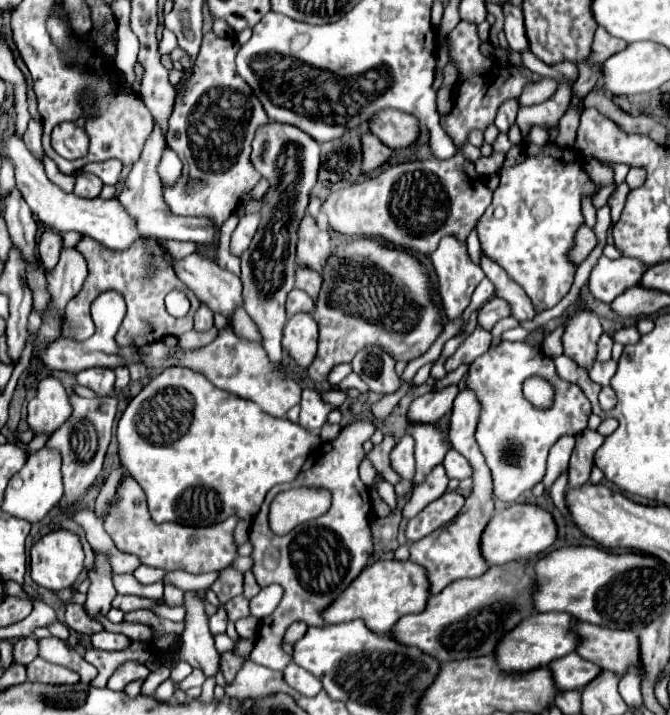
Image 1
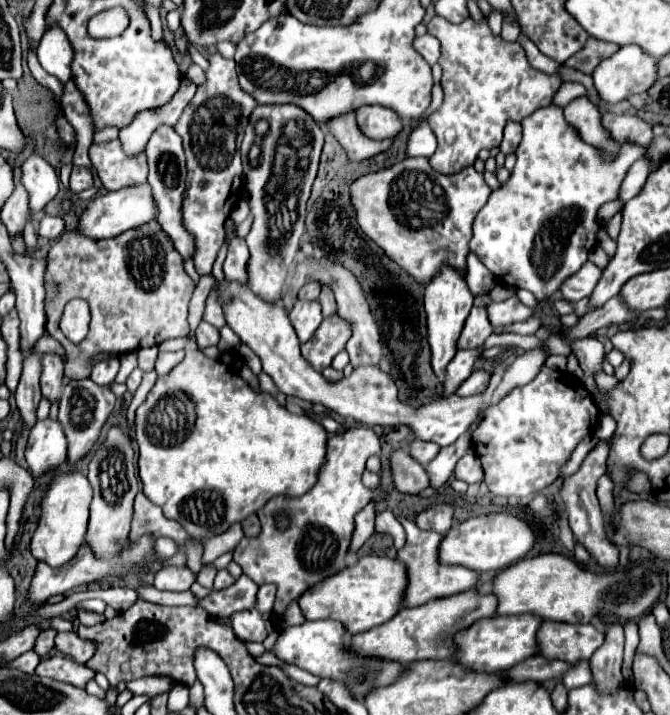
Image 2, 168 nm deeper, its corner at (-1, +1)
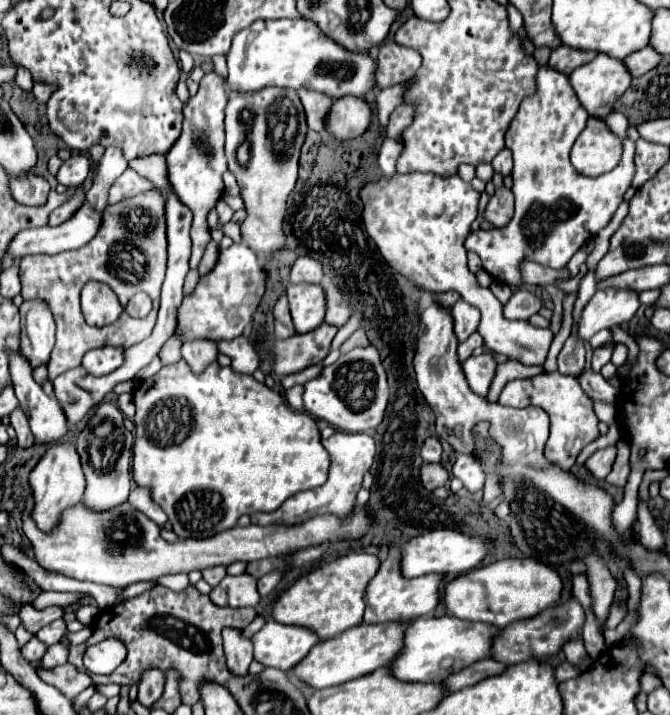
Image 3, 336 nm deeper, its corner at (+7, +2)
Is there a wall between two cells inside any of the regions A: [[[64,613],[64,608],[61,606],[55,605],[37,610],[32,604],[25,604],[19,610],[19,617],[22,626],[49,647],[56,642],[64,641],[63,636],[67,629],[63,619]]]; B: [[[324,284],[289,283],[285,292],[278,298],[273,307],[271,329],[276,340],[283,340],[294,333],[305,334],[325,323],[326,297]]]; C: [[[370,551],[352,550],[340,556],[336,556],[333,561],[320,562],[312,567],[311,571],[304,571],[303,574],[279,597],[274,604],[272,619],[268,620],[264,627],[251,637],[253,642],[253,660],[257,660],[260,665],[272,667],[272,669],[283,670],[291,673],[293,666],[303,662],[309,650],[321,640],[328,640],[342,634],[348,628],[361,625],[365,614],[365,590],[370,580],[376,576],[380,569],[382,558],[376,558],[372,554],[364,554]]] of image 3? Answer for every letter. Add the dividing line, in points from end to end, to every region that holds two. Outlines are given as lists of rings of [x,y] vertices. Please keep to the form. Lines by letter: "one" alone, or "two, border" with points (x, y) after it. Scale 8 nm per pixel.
A: two, border (62, 618), (60, 617), (47, 623), (35, 635)
B: two, border (285, 291), (290, 312), (295, 332)
C: two, border (272, 619), (282, 624), (304, 625), (312, 630), (320, 640)

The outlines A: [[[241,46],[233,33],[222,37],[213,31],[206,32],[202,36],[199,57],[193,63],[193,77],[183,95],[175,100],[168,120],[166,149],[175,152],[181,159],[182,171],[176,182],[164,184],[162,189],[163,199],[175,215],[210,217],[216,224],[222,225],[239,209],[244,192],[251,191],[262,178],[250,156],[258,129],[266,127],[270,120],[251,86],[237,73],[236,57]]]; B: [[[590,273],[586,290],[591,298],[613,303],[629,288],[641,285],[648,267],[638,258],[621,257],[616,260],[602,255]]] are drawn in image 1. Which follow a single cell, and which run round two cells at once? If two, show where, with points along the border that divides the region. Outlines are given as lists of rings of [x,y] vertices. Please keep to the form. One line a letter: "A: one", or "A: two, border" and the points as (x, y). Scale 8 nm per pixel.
A: one
B: one

